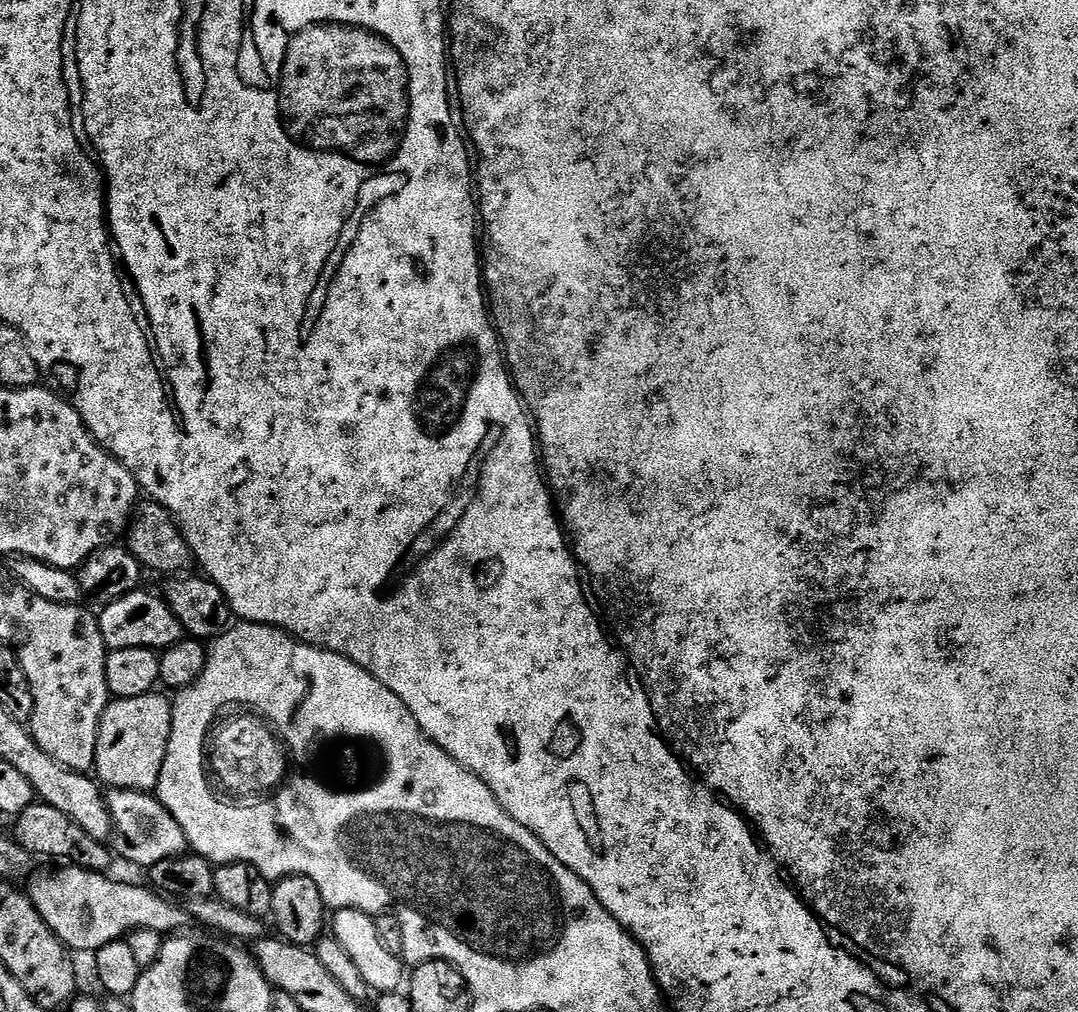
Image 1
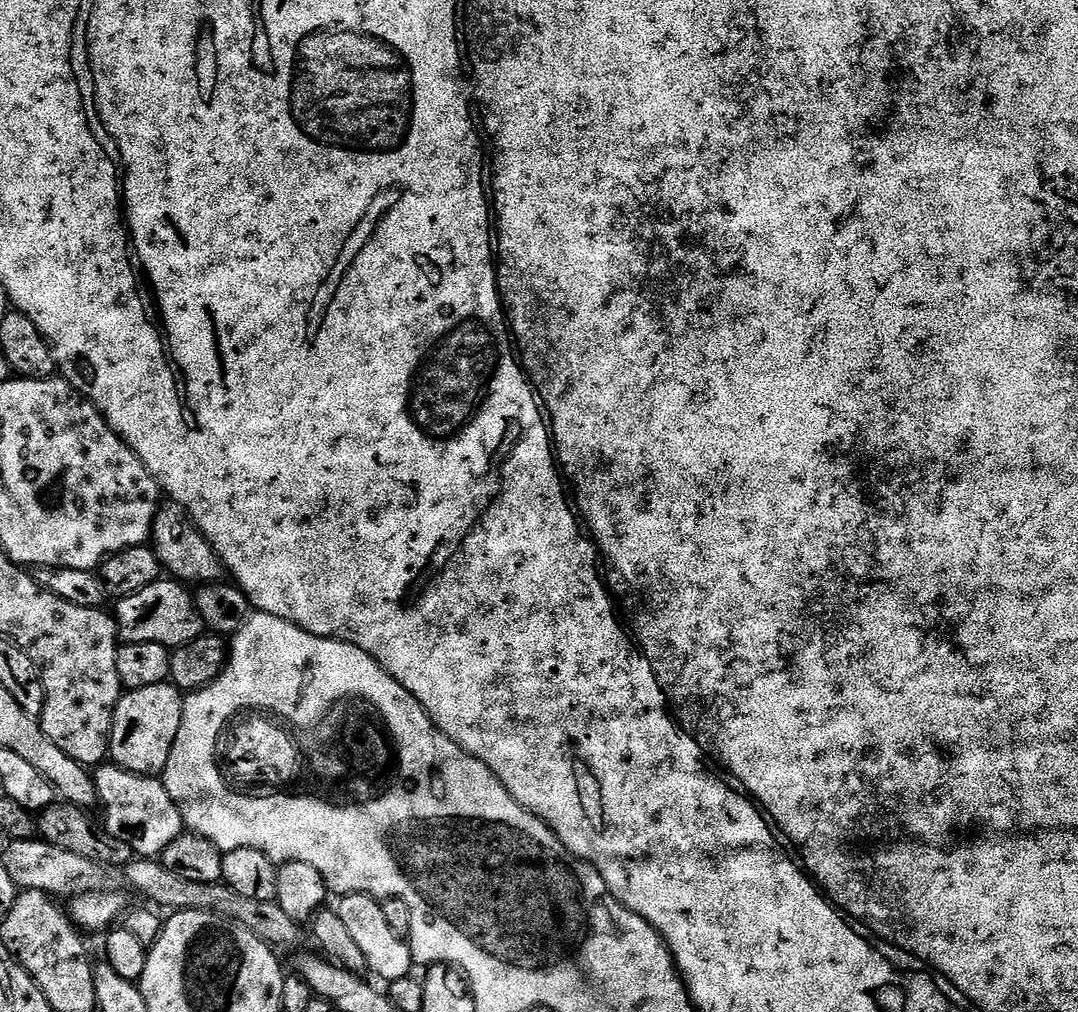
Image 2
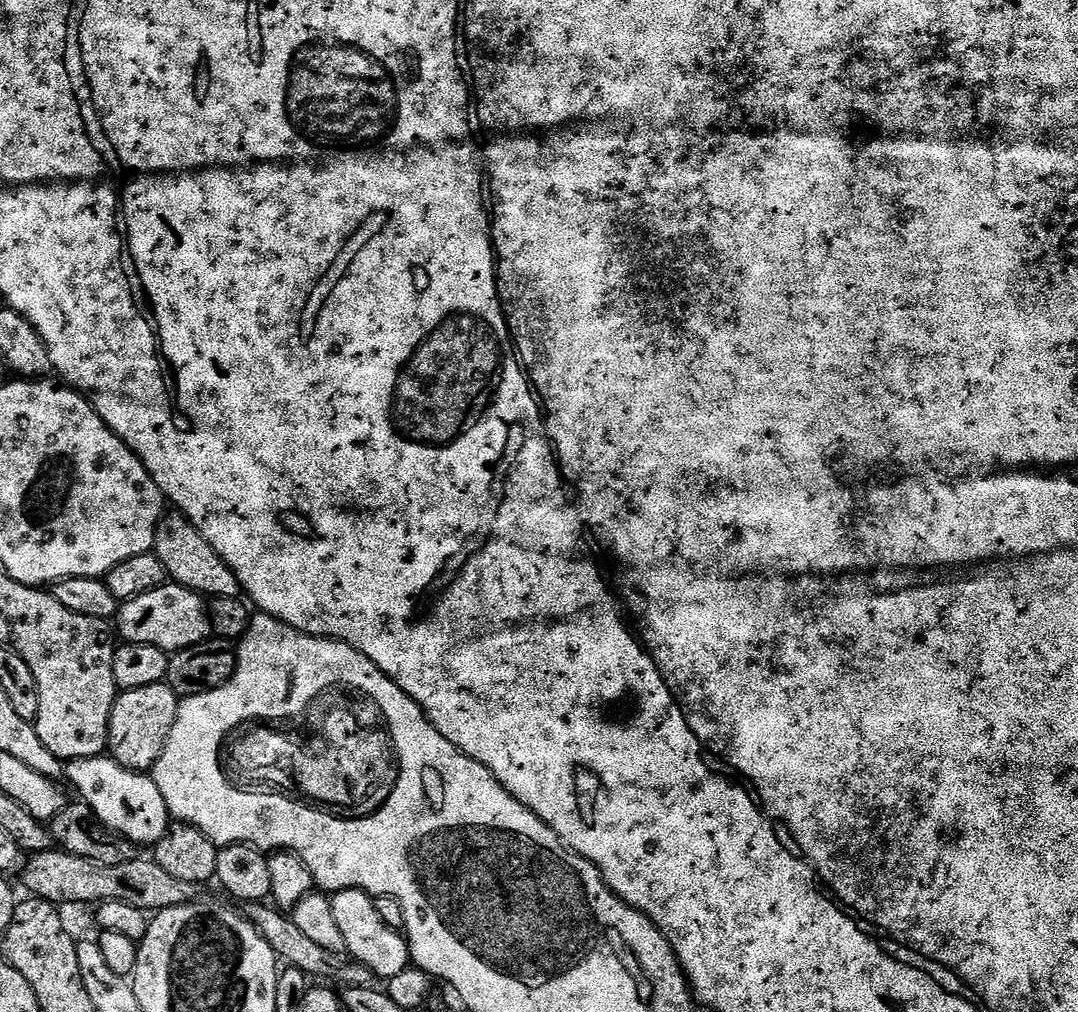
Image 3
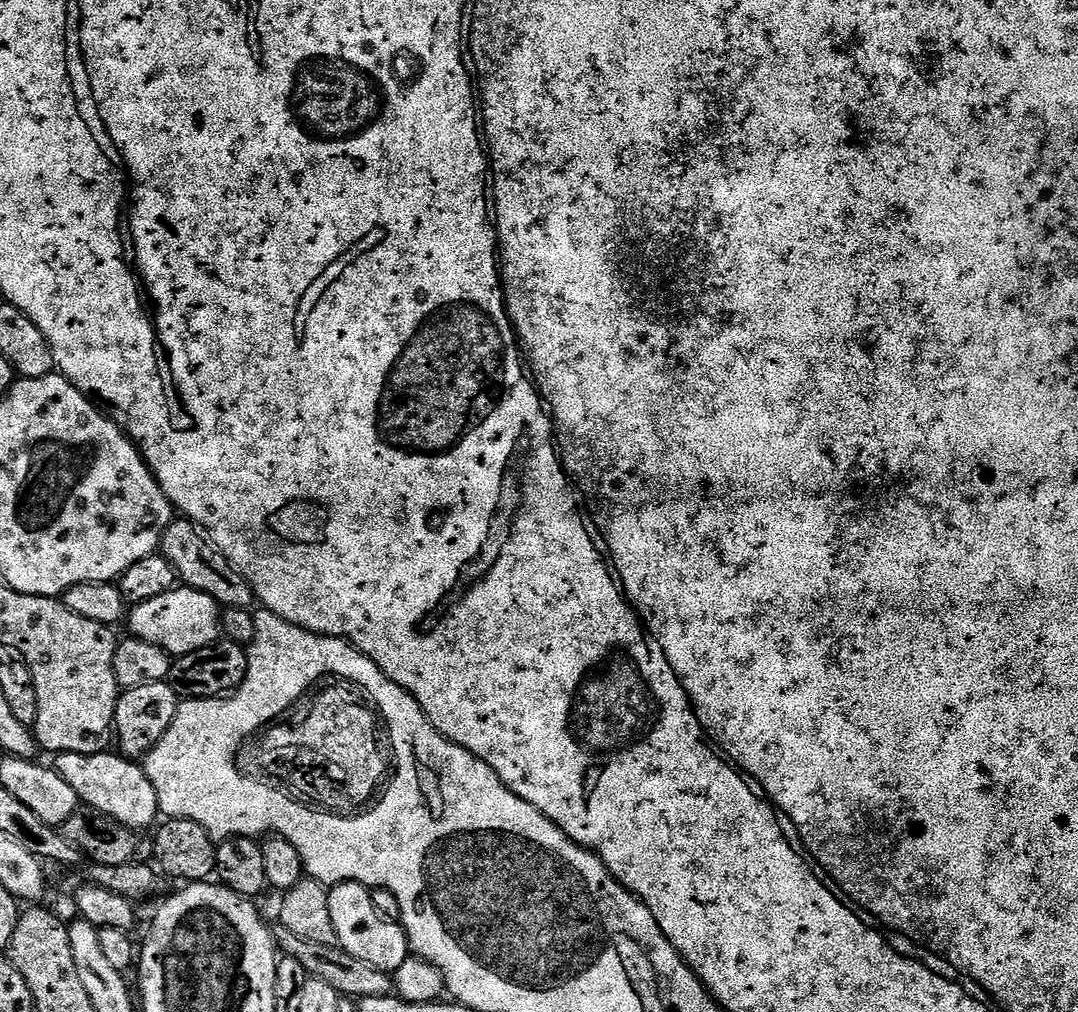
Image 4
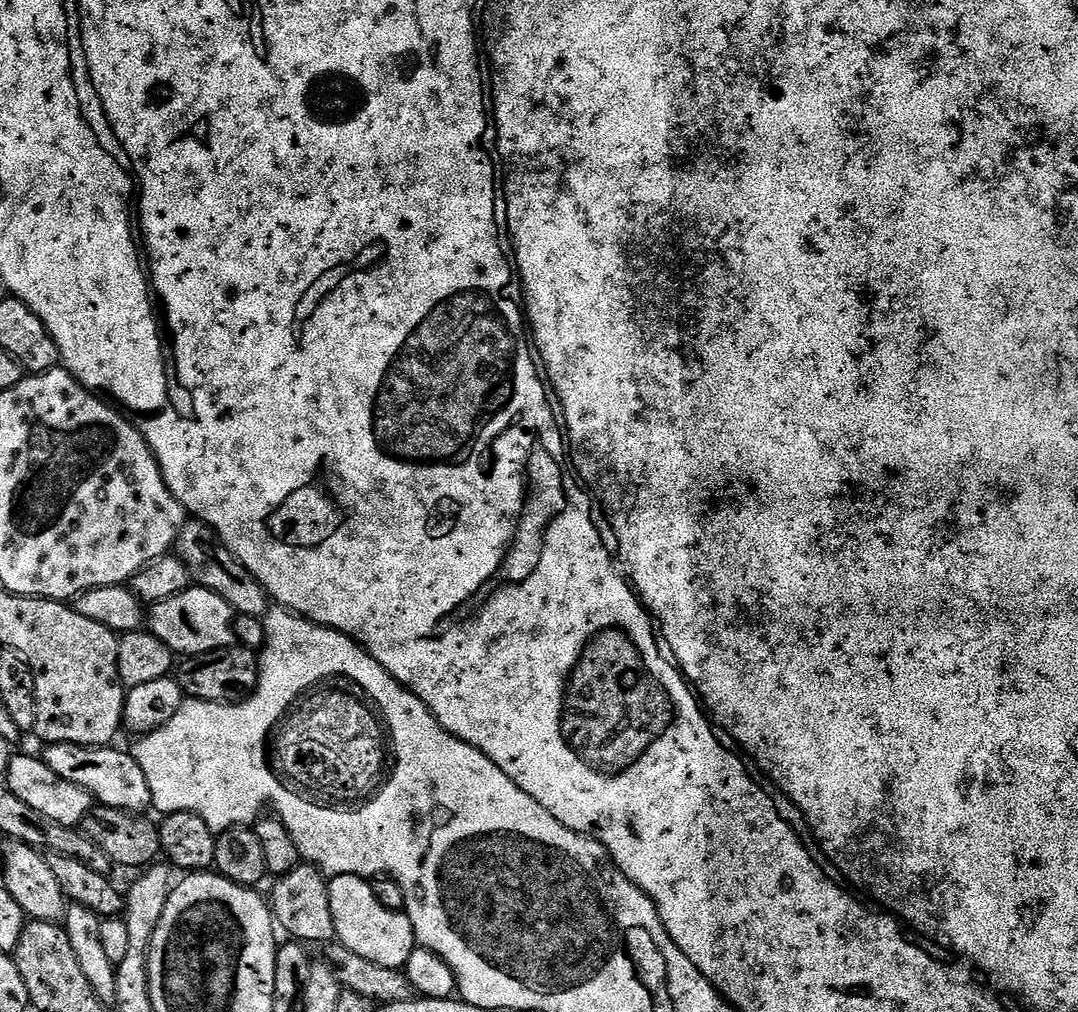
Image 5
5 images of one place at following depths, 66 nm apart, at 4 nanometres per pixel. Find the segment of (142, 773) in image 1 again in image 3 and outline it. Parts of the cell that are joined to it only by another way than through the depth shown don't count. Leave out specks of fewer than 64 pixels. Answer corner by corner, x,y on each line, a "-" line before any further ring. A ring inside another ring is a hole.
164,682
121,691
112,707
108,727
108,748
111,759
119,762
122,767
130,769
131,772
147,773
149,770
155,769
158,758
163,754
166,742
170,738
170,730
176,721
177,707
176,691

